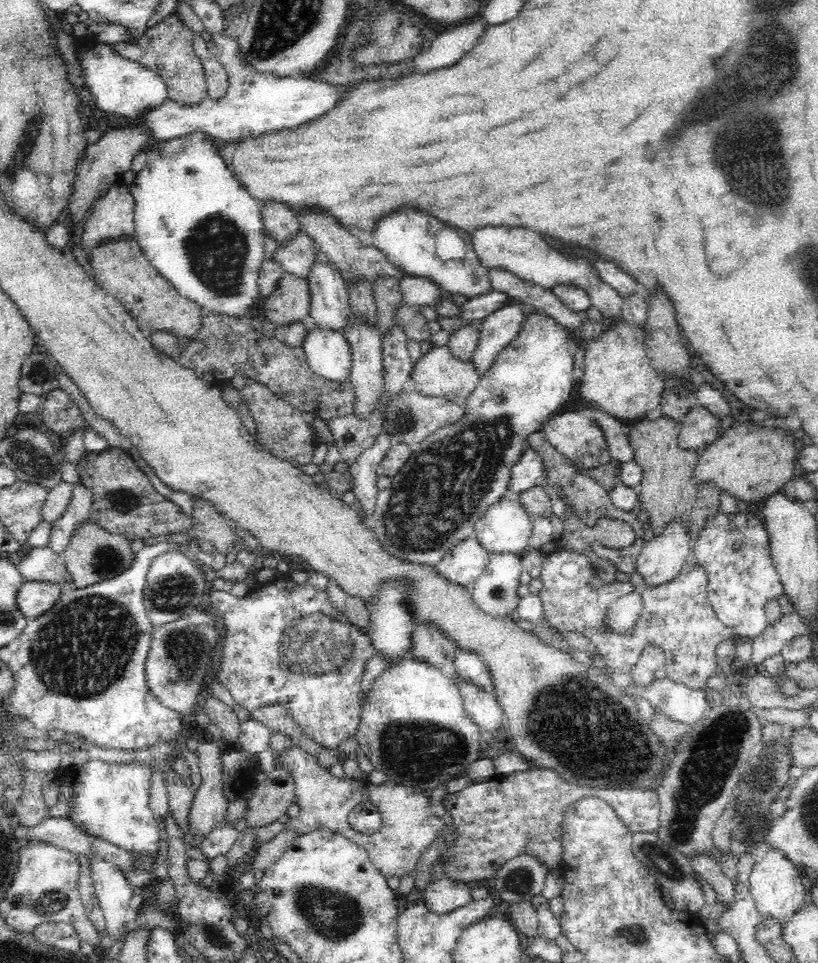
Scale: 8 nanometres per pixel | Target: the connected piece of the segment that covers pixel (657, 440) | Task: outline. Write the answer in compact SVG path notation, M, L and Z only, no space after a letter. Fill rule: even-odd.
M666 415L660 418L642 417L631 423L628 431L630 443L634 447L634 461L644 469L641 492L638 502L648 511L648 527L658 536L674 517L682 517L682 521L689 526L692 540L698 540L704 521L711 517L719 508L720 487L716 481L694 480L694 470L700 452L698 449L686 449L678 444L680 427L683 419L672 419Z

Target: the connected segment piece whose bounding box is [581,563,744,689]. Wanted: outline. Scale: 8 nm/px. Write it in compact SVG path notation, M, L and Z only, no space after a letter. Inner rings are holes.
M684 563L672 580L643 586L640 593L642 608L631 631L614 633L604 624L600 627L582 627L581 634L598 648L603 662L613 672L630 673L646 646L651 646L664 653L666 677L672 682L684 683L688 688L702 689L711 676L725 670L725 664L717 656L716 647L724 640L737 640L739 643L744 640L734 629L720 622L707 592L706 569L700 563Z

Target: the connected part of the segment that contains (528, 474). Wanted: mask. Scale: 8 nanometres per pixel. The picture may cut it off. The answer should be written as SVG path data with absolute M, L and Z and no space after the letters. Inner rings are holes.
M529 446L524 451L520 462L512 466L512 478L508 490L514 493L526 490L531 486L542 484L544 471L544 455Z

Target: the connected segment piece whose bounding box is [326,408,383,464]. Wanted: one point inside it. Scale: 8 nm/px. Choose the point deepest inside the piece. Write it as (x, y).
(352, 435)

